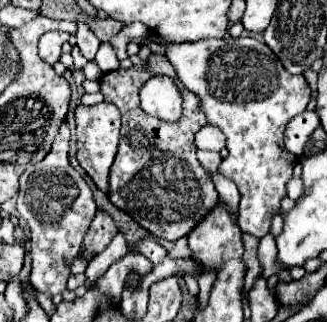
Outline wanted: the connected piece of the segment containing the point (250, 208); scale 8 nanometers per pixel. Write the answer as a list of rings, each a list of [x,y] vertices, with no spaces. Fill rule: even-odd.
[[[157,37],[157,45],[165,49],[165,57],[171,61],[177,77],[181,79],[183,87],[199,97],[199,109],[207,117],[207,125],[213,125],[223,131],[227,137],[227,151],[229,157],[223,159],[219,173],[231,179],[241,193],[239,217],[237,223],[243,233],[251,233],[255,237],[265,237],[269,233],[271,213],[279,209],[279,201],[287,195],[285,183],[291,179],[293,167],[297,165],[297,157],[291,155],[283,145],[283,131],[289,119],[297,113],[303,113],[309,99],[311,89],[307,87],[305,79],[299,75],[291,75],[275,53],[261,41],[253,37],[239,37],[239,39],[201,39],[195,43],[171,43],[163,37]]]

